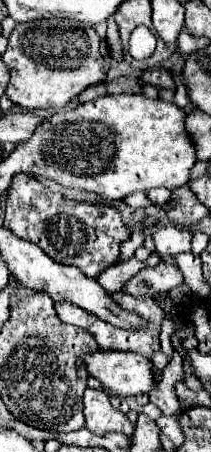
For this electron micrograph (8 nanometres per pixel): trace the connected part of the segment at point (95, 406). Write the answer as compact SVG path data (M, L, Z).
M102 389L84 391L84 415L86 415L86 429L90 429L92 433L98 435L110 431L118 431L124 435L134 433L134 425L130 423L128 415L116 411L110 405L110 397Z

